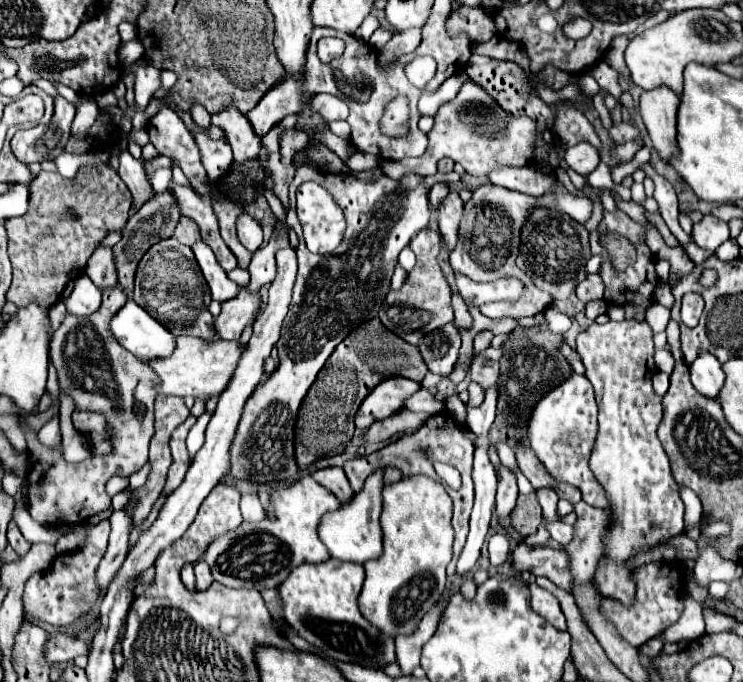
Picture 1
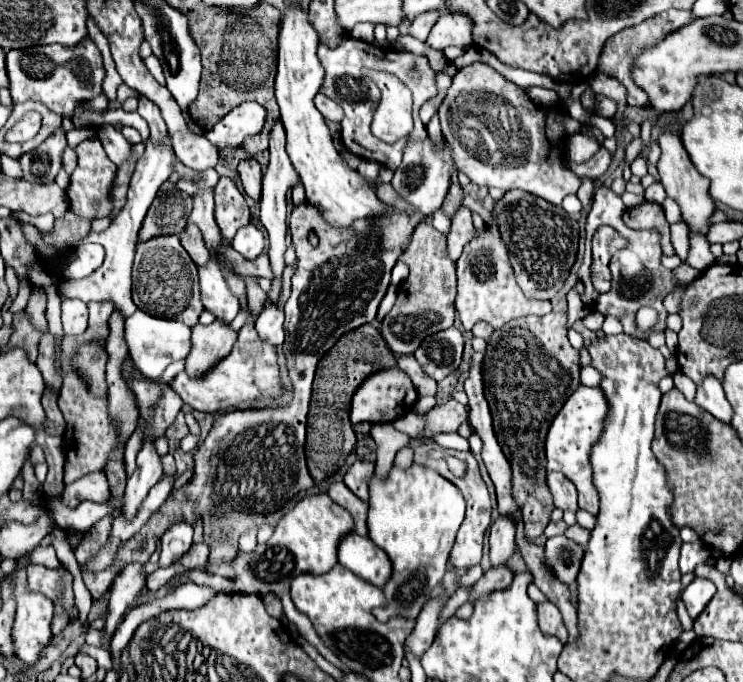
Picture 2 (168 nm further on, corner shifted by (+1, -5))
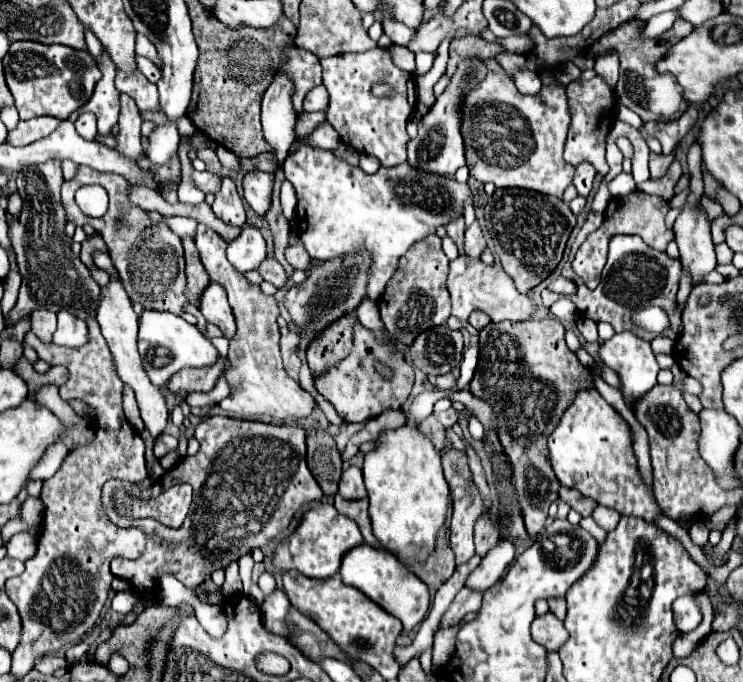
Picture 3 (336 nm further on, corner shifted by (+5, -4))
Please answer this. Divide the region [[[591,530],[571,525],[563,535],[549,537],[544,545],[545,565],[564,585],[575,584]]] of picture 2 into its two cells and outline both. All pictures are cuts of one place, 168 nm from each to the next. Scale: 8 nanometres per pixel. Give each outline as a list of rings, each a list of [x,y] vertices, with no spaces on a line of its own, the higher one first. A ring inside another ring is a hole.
[[[571,525],[567,527],[567,530],[564,532],[564,535],[567,537],[567,539],[573,539],[576,543],[579,543],[579,545],[585,545],[588,544],[588,541],[591,536],[591,530],[586,530],[584,527],[581,527],[581,525]]]
[[[563,535],[549,537],[544,545],[545,565],[564,585],[575,584],[585,548]]]

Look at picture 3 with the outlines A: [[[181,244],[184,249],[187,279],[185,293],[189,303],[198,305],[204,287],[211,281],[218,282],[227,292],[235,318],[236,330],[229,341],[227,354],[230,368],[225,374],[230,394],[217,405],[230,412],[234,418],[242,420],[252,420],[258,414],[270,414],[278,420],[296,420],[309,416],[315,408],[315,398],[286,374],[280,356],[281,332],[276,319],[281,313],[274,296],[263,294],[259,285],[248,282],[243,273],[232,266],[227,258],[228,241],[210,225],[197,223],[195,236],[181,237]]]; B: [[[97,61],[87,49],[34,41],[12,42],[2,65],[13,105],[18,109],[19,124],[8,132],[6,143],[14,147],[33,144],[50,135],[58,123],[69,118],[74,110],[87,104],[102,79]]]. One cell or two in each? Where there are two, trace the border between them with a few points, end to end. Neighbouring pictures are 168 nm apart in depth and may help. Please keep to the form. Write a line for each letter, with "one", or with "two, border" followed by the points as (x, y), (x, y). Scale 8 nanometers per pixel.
A: two, border (193, 237), (199, 260), (210, 281)
B: two, border (19, 120), (46, 114), (53, 115), (60, 121)

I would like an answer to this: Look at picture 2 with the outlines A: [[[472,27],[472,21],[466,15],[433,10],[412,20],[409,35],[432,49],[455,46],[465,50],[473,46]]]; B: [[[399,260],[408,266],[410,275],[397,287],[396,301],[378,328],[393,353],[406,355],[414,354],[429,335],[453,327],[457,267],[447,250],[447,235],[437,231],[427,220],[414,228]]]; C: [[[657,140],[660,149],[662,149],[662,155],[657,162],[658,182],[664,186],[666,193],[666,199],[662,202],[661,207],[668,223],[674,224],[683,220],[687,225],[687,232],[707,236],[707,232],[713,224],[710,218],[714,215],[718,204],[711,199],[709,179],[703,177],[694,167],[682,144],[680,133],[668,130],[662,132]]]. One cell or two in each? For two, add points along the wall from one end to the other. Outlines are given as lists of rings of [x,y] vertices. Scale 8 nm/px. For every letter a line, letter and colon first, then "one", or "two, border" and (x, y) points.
A: two, border (441, 12), (427, 37), (422, 41)
B: one
C: two, border (666, 196), (669, 196), (677, 204), (683, 219)

